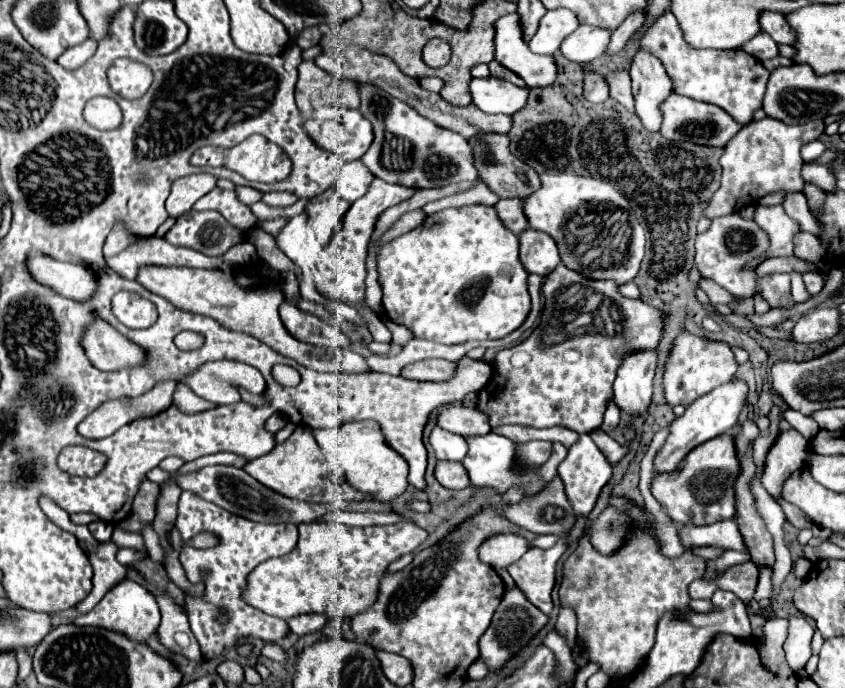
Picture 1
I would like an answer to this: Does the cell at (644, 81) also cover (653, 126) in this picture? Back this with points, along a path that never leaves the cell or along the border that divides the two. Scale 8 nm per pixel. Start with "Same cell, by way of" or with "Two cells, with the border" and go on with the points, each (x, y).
Same cell, by way of (647, 104)

